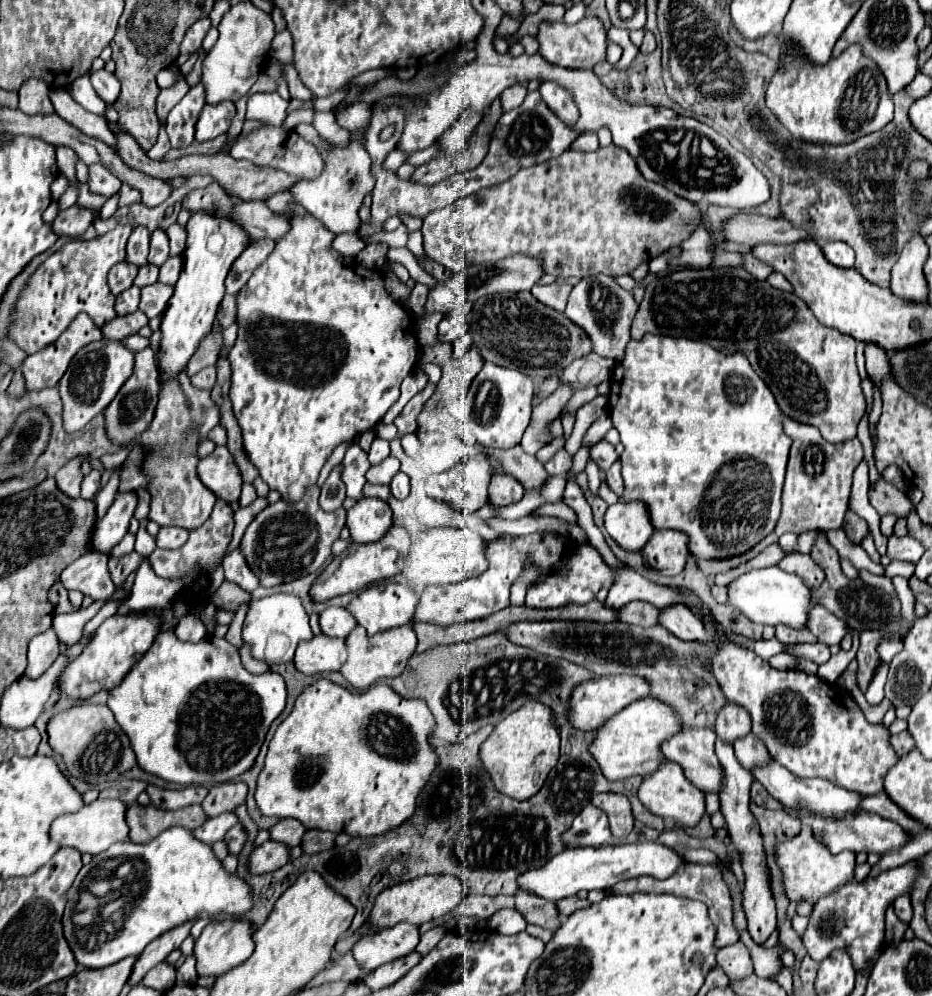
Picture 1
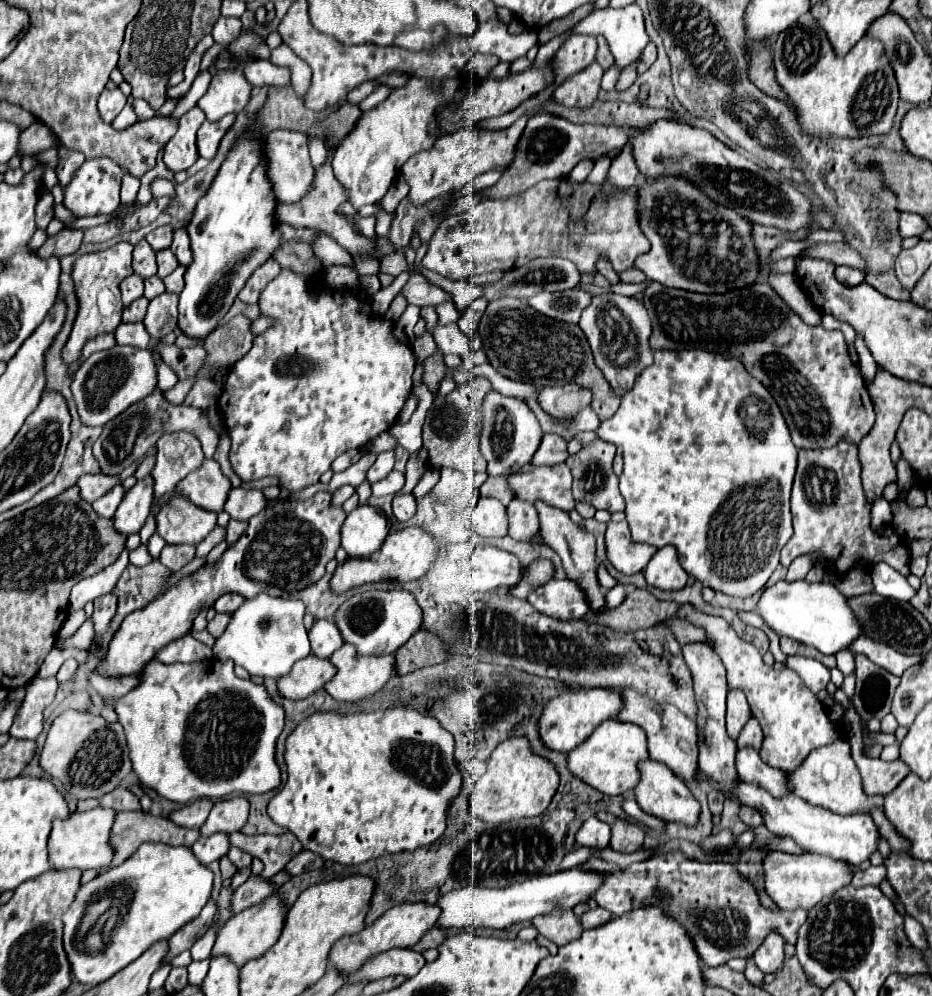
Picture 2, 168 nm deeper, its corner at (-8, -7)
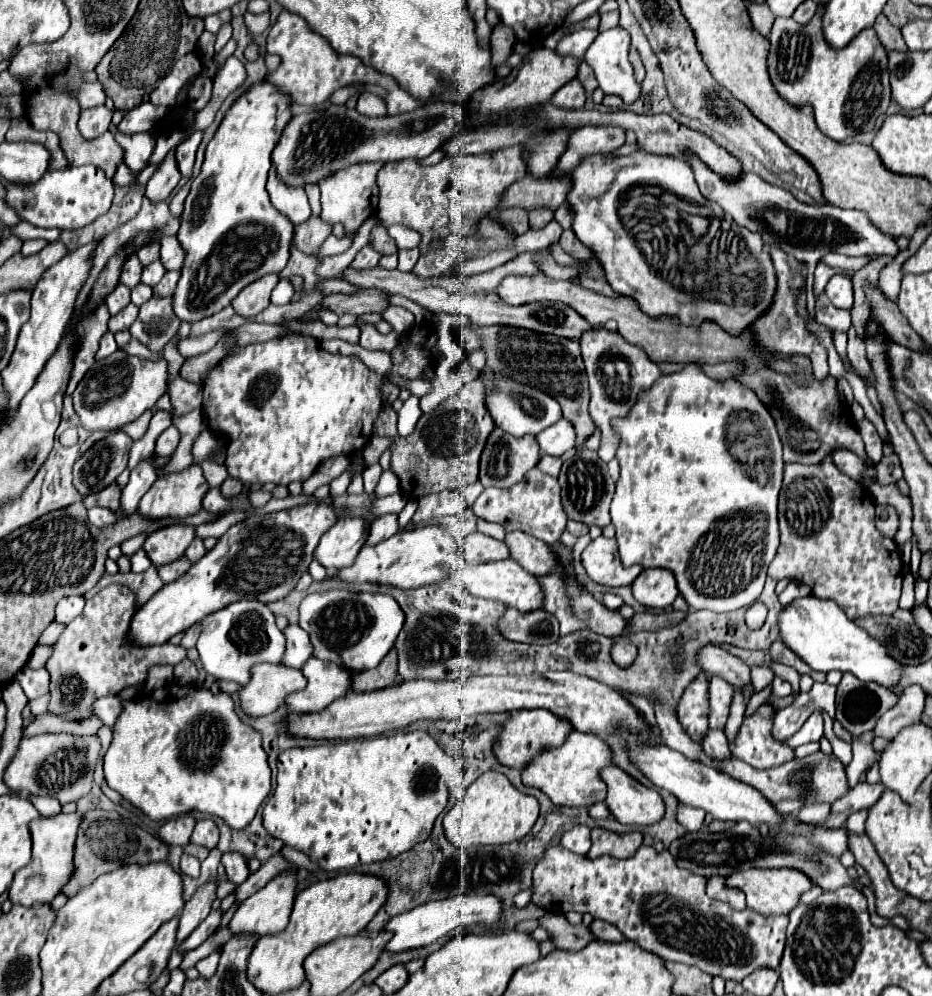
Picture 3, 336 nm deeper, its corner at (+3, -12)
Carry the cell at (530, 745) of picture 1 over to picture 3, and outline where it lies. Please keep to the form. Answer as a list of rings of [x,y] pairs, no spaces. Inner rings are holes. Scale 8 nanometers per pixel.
[[[489,771],[467,787],[465,799],[445,815],[443,829],[447,841],[451,841],[455,849],[467,849],[471,845],[507,845],[525,837],[535,825],[537,815],[539,803],[535,797],[517,791],[505,775]]]

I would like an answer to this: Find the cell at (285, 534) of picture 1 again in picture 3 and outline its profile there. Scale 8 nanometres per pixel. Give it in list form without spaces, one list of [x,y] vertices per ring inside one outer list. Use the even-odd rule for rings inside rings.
[[[303,505],[271,515],[249,517],[241,527],[233,525],[223,537],[219,537],[217,545],[205,557],[191,565],[183,577],[167,583],[137,609],[129,629],[129,641],[135,645],[159,645],[169,641],[173,635],[187,631],[203,617],[223,609],[223,605],[229,605],[231,601],[255,599],[269,603],[287,597],[295,589],[299,577],[309,571],[321,535],[335,521],[337,517],[331,507]]]

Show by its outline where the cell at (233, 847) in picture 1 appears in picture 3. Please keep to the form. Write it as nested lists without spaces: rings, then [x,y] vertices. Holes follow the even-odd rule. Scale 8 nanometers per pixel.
[[[227,851],[221,857],[221,863],[227,871],[227,879],[235,885],[241,885],[247,877],[249,877],[249,867],[247,867],[247,859],[237,853],[237,851]]]

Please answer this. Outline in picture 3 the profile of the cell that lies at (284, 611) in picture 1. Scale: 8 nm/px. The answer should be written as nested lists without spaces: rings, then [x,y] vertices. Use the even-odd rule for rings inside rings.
[[[235,601],[221,611],[211,613],[201,621],[201,633],[197,639],[197,651],[201,663],[215,679],[235,681],[245,685],[251,677],[249,669],[257,663],[281,663],[285,651],[285,637],[275,625],[273,613],[259,601]]]

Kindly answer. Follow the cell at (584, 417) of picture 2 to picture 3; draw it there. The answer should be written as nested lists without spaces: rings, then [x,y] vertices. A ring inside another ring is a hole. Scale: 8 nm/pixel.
[[[559,419],[555,425],[541,431],[535,439],[537,439],[539,447],[541,447],[541,455],[561,457],[565,451],[573,449],[575,431],[573,431],[573,425],[569,421]]]

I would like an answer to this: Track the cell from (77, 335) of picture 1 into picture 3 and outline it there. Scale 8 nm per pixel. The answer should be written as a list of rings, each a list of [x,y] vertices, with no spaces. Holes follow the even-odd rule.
[[[107,331],[103,337],[101,337],[101,345],[99,345],[99,351],[97,351],[97,359],[103,359],[103,357],[109,357],[111,353],[117,351],[117,343],[115,343],[115,337],[111,331]]]

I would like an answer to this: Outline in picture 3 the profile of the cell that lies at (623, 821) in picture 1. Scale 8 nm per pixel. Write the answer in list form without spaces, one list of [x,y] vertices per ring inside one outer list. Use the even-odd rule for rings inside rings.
[[[593,829],[591,837],[593,837],[593,845],[587,853],[589,859],[597,859],[601,855],[611,855],[615,859],[627,859],[643,843],[643,835],[639,831],[619,835],[619,833],[611,833],[605,829]]]

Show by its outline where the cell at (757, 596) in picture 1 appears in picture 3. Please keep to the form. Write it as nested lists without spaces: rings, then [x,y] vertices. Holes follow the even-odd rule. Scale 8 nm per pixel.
[[[813,595],[795,599],[789,607],[781,611],[779,629],[783,643],[787,643],[787,647],[793,649],[811,669],[823,673],[833,669],[847,671],[853,673],[859,681],[877,683],[889,691],[895,691],[897,695],[903,693],[903,687],[899,687],[899,661],[887,653],[883,643],[875,641],[865,629],[857,627],[851,619],[847,619],[847,615],[833,601],[821,601]]]

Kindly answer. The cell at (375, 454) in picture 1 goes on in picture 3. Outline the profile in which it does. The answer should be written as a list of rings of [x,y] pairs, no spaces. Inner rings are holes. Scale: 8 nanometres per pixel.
[[[379,463],[367,465],[361,475],[363,475],[363,479],[365,479],[365,493],[373,495],[375,485],[377,485],[377,481],[379,481],[379,477],[381,477],[381,465],[379,465]]]

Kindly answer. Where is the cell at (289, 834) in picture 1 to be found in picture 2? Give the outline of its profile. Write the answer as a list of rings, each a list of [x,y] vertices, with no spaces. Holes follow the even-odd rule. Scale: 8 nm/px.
[[[234,832],[230,834],[230,844],[246,850],[248,854],[264,862],[262,878],[272,878],[274,874],[278,874],[302,850],[300,840],[292,832],[284,832],[280,836],[272,834],[248,836],[242,832]]]

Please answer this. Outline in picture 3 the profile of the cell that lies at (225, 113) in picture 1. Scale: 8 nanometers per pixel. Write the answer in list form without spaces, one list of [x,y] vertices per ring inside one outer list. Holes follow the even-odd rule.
[[[195,131],[187,141],[179,143],[177,151],[175,151],[175,159],[177,159],[177,165],[179,165],[179,173],[183,177],[191,177],[191,169],[193,169],[193,161],[195,161],[195,151],[201,143],[201,137],[203,137],[203,131]]]

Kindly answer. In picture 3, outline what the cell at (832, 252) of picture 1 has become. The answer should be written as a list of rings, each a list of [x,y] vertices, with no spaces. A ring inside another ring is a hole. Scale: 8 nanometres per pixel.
[[[837,273],[831,277],[831,281],[825,287],[825,293],[829,297],[829,301],[837,307],[837,309],[851,309],[853,307],[853,285],[851,279]]]

